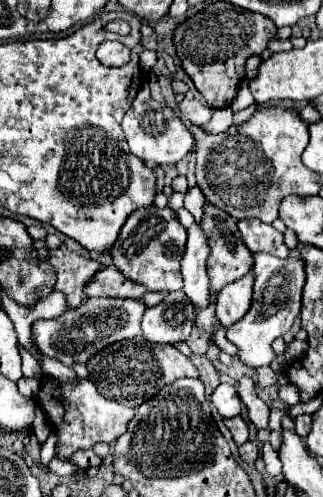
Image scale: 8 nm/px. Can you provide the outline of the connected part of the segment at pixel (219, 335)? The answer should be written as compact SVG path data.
M220 325L213 332L215 343L217 346L226 353L238 353L237 347L226 339L226 329Z

